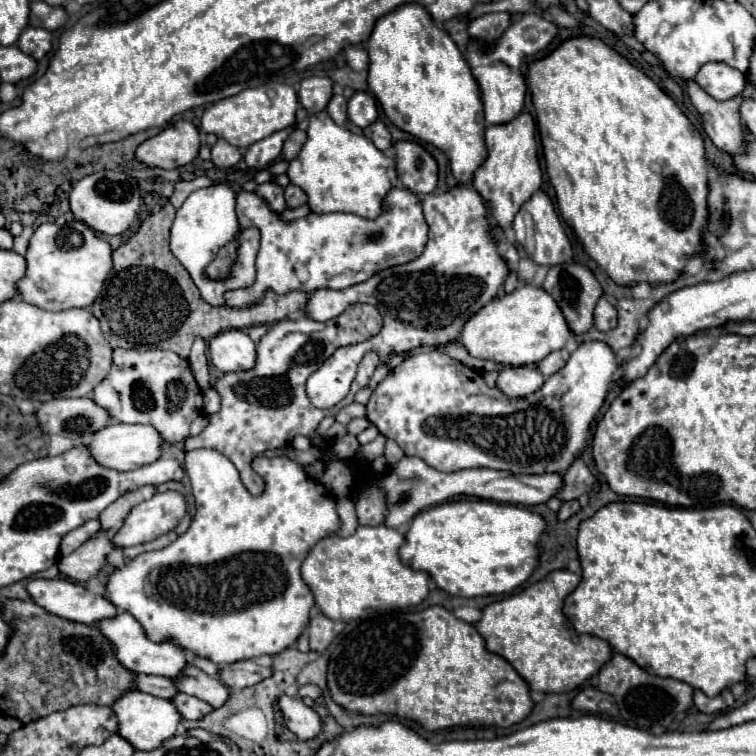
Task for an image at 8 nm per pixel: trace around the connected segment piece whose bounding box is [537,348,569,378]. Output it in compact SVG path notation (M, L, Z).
M563 348L563 350L555 350L555 352L547 354L547 356L537 364L537 370L539 370L545 378L549 378L549 376L555 374L561 366L565 366L567 358L569 358L569 352L567 352L565 348Z

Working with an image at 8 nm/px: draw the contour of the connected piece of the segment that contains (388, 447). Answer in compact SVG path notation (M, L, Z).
M387 440L387 442L385 442L385 458L387 458L387 462L389 462L391 466L397 464L403 456L405 456L403 450L401 450L393 440Z

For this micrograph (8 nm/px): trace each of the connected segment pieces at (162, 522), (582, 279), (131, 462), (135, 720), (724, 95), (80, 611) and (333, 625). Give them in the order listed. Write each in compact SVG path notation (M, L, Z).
M155 492L153 498L137 504L125 516L123 526L113 538L119 548L137 546L173 530L185 516L185 498L179 492Z
M569 262L565 266L549 268L543 290L547 294L551 294L553 300L559 304L559 308L561 308L561 312L565 316L565 322L567 322L567 326L569 326L569 330L573 334L585 334L587 330L591 330L591 326L593 326L593 310L595 310L595 304L599 302L603 292L601 292L599 282L595 280L595 276L585 266Z
M109 424L101 430L97 430L87 444L89 454L99 466L111 468L111 470L135 470L139 466L151 464L161 454L161 438L153 426L139 426L139 424Z
M125 692L121 698L115 700L115 704L111 706L117 720L119 720L119 736L125 738L135 750L153 750L157 748L163 740L171 738L177 730L177 724L181 720L181 716L177 714L175 706L165 700L165 698L157 698L151 694L143 694L143 692Z
M707 62L697 72L695 82L715 100L729 100L743 90L745 76L723 62Z
M55 578L55 580L29 580L27 586L25 586L25 590L29 592L29 596L31 596L31 600L35 604L39 604L47 612L51 612L51 614L55 614L59 618L71 620L71 622L95 624L97 620L111 618L113 614L117 614L117 608L105 596L93 594L87 588L83 588L81 584L75 584L75 582L65 580L65 578Z
M323 614L311 616L311 620L309 620L309 646L311 646L311 650L323 652L329 646L329 642L343 630L343 626L345 626L343 622L329 620Z

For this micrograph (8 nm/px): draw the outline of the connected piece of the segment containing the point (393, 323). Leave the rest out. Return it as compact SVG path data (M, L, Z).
M455 186L443 194L429 194L423 198L429 242L419 258L381 270L369 280L343 290L321 288L309 294L305 314L315 322L327 322L339 316L353 302L373 304L383 316L383 328L377 336L359 344L337 348L333 356L329 356L321 368L309 376L307 396L313 406L331 408L339 404L349 392L357 364L367 352L377 352L381 358L387 358L421 346L443 346L455 340L461 326L481 306L497 296L497 290L507 276L507 266L489 236L485 212L487 206L483 198L471 186Z

